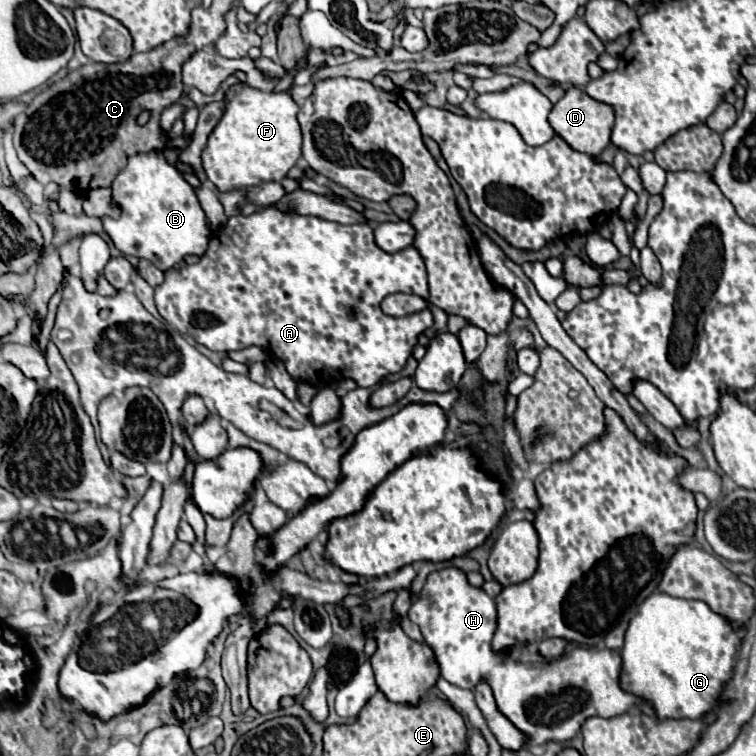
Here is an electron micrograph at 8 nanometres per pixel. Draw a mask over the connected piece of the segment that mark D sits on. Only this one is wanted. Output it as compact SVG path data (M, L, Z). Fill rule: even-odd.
M578 88L566 90L564 98L558 104L554 104L548 120L550 120L550 126L554 128L554 132L576 152L582 152L588 156L598 156L598 154L602 154L602 150L606 150L610 146L610 130L614 124L614 112L606 104L594 102L586 92L582 92Z

